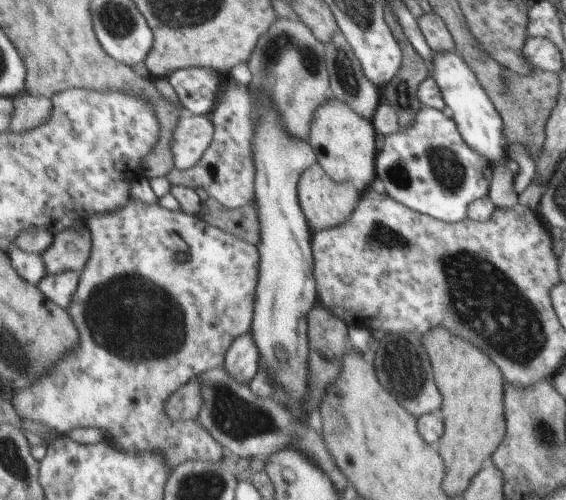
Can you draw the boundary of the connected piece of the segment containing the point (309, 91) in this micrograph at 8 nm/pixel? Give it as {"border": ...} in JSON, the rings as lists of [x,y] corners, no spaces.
{"border":[[[277,18],[274,25],[260,38],[247,61],[247,68],[251,74],[249,85],[265,90],[267,96],[271,96],[281,110],[289,132],[308,141],[315,111],[319,111],[318,108],[334,96],[326,61],[326,46],[315,36],[313,29],[301,18]]]}

